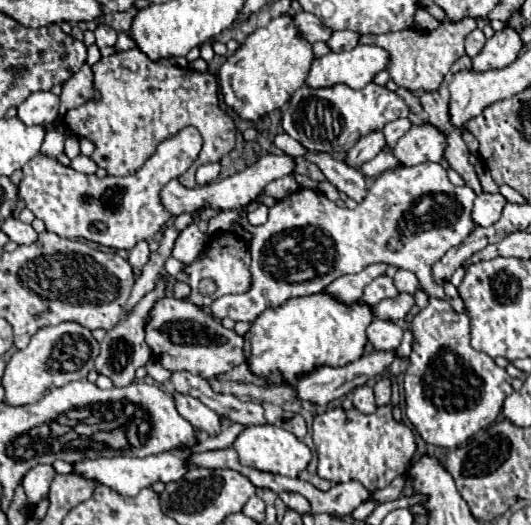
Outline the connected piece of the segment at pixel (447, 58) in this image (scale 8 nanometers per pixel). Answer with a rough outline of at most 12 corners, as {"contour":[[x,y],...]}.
{"contour":[[474,18],[432,32],[368,34],[386,72],[408,90],[436,90],[464,54]]}

